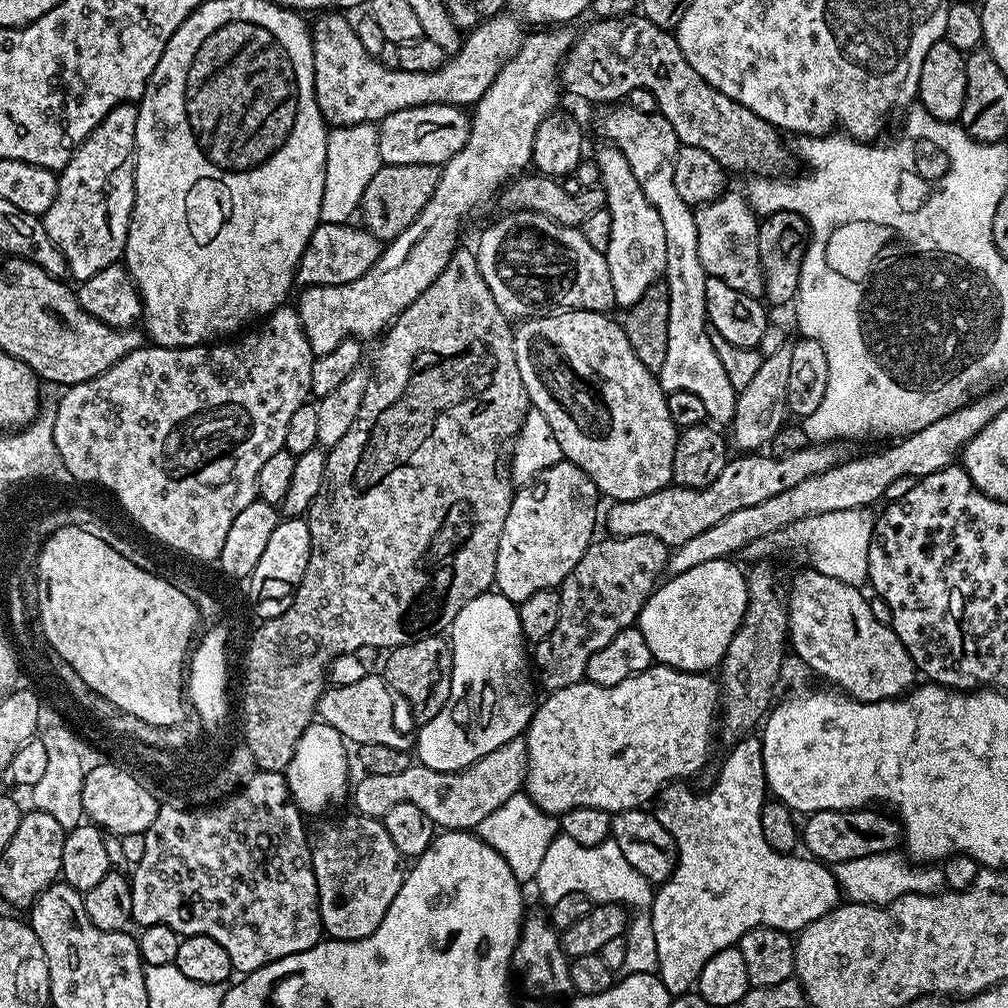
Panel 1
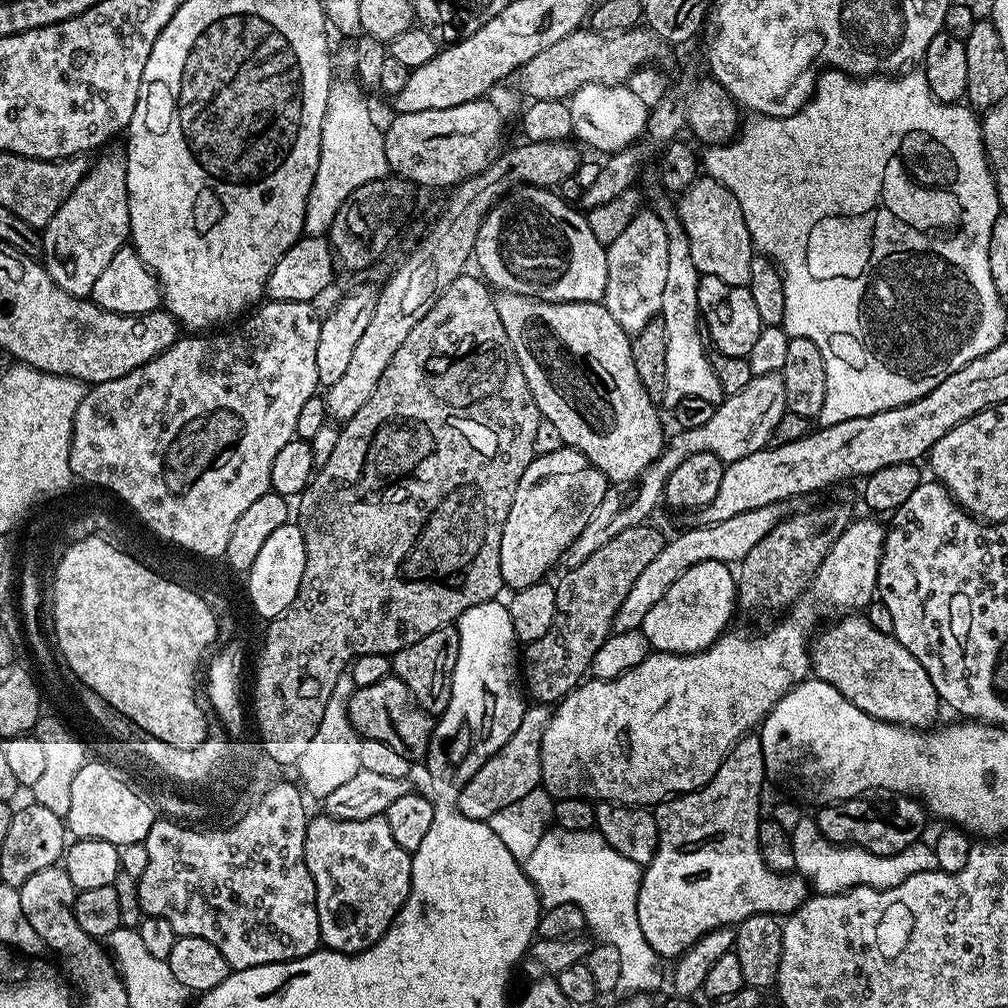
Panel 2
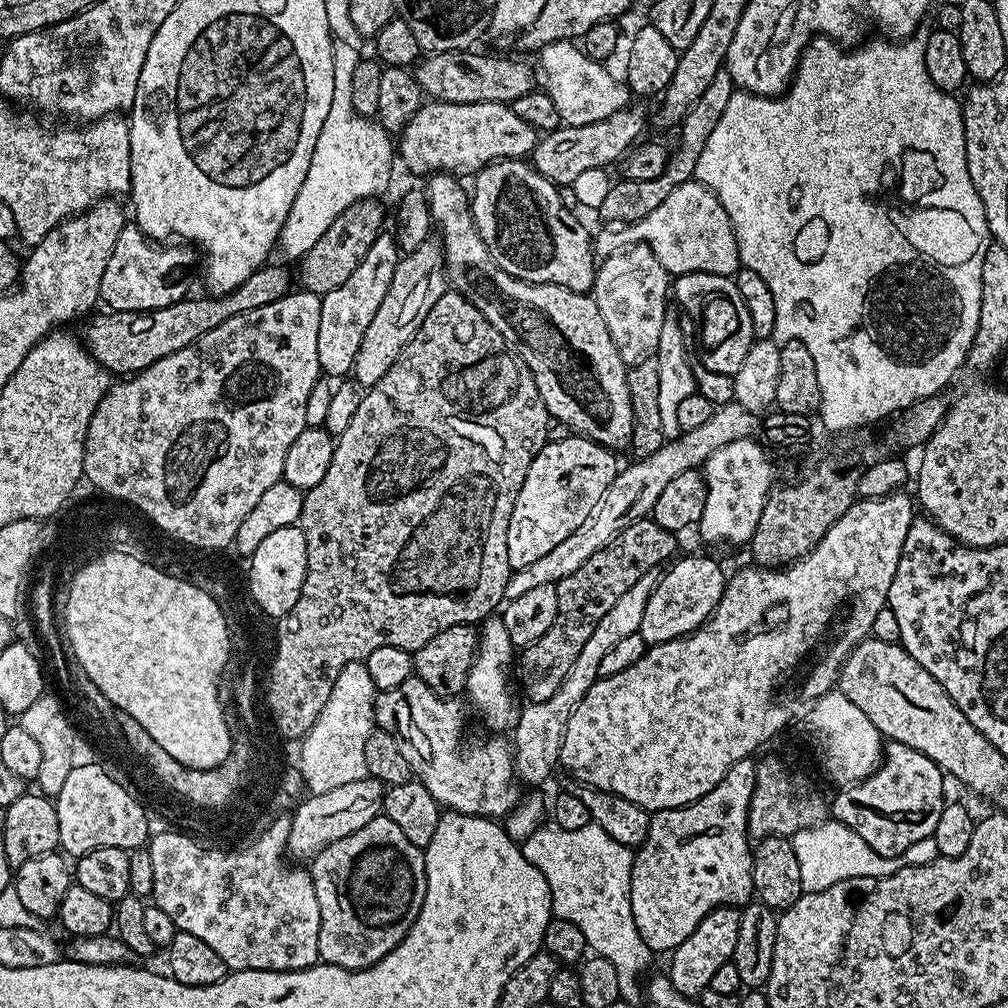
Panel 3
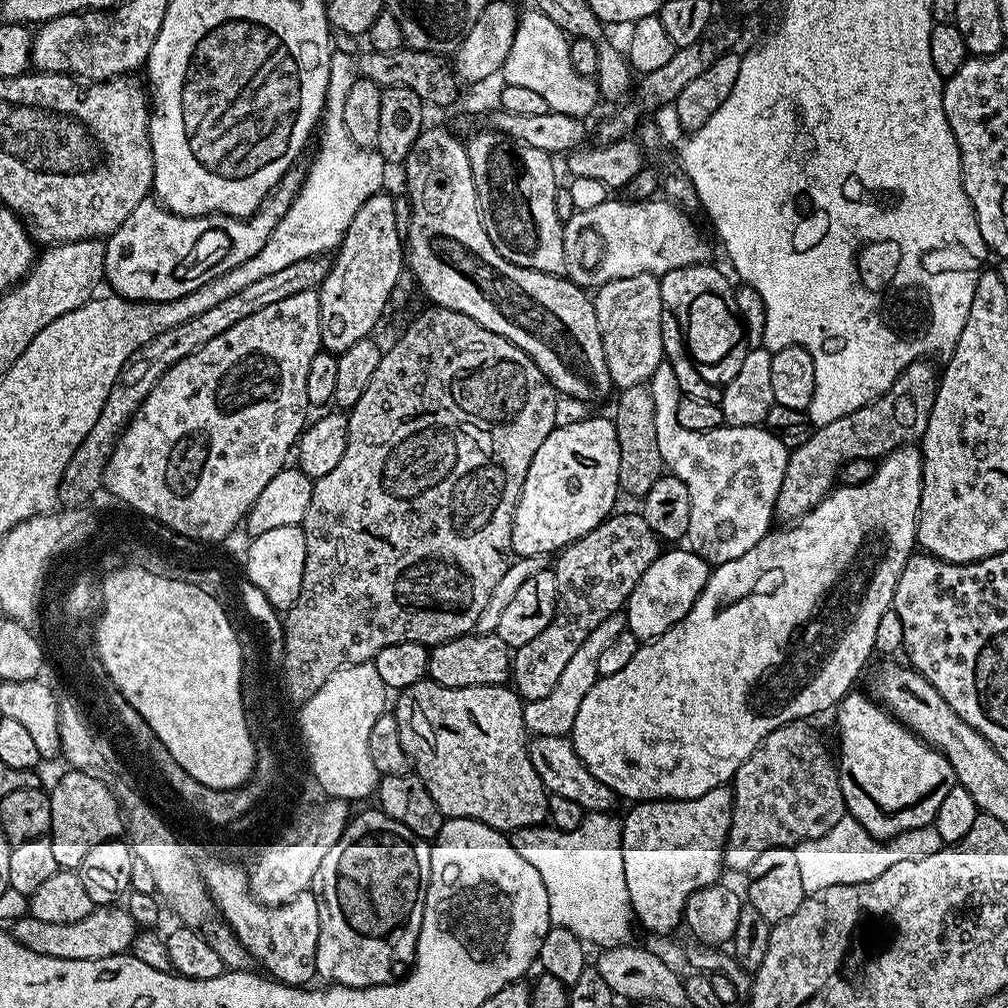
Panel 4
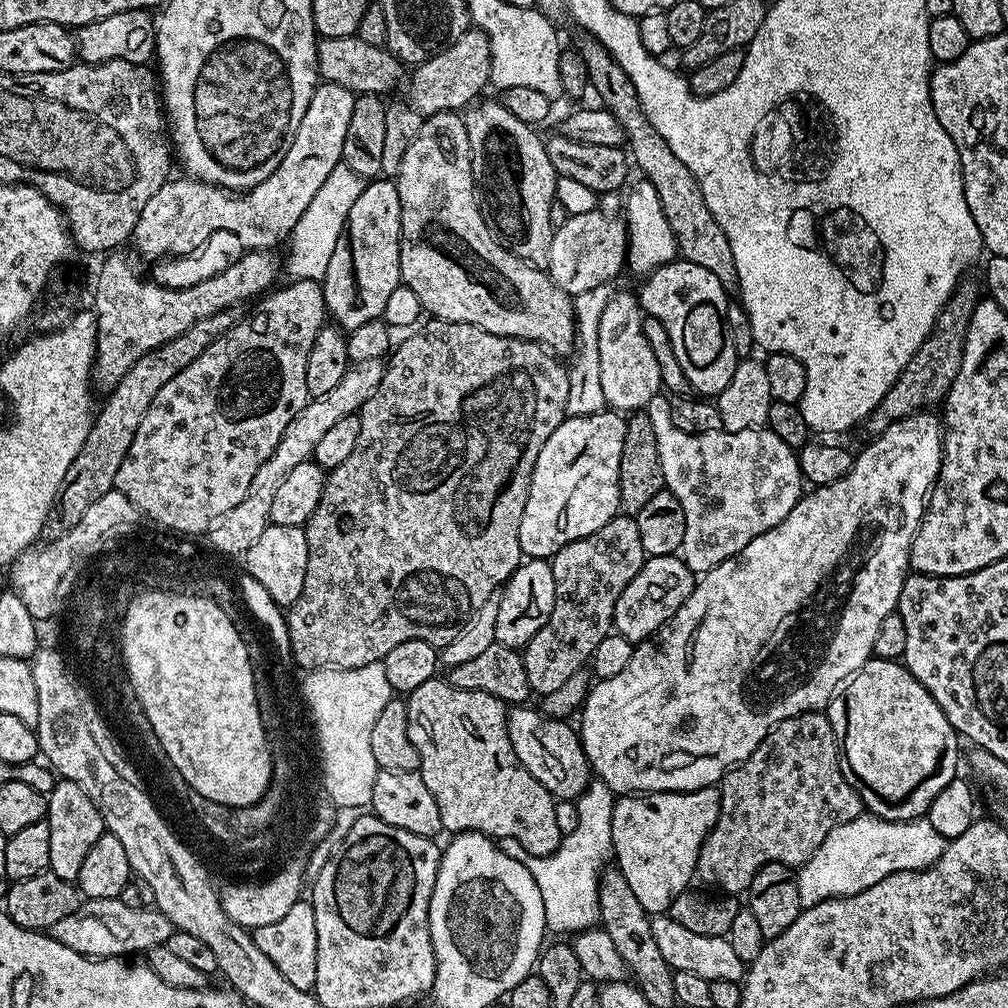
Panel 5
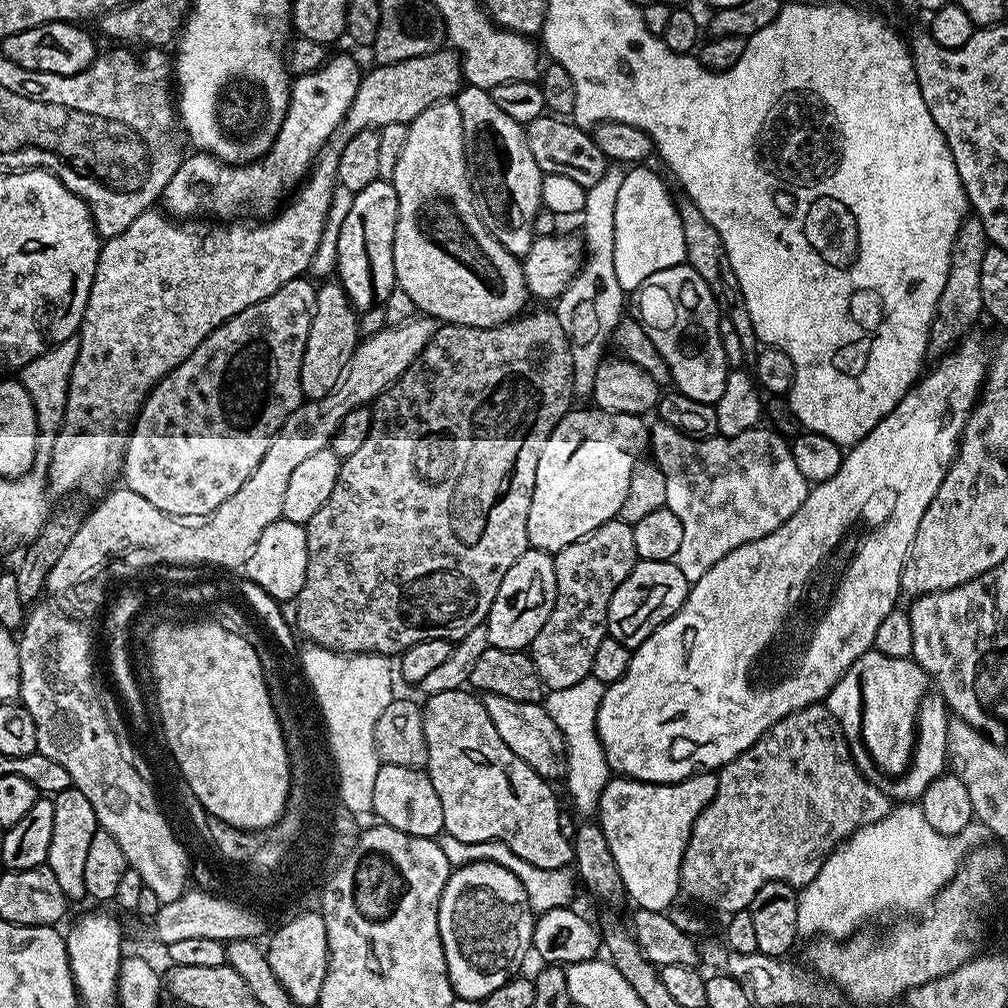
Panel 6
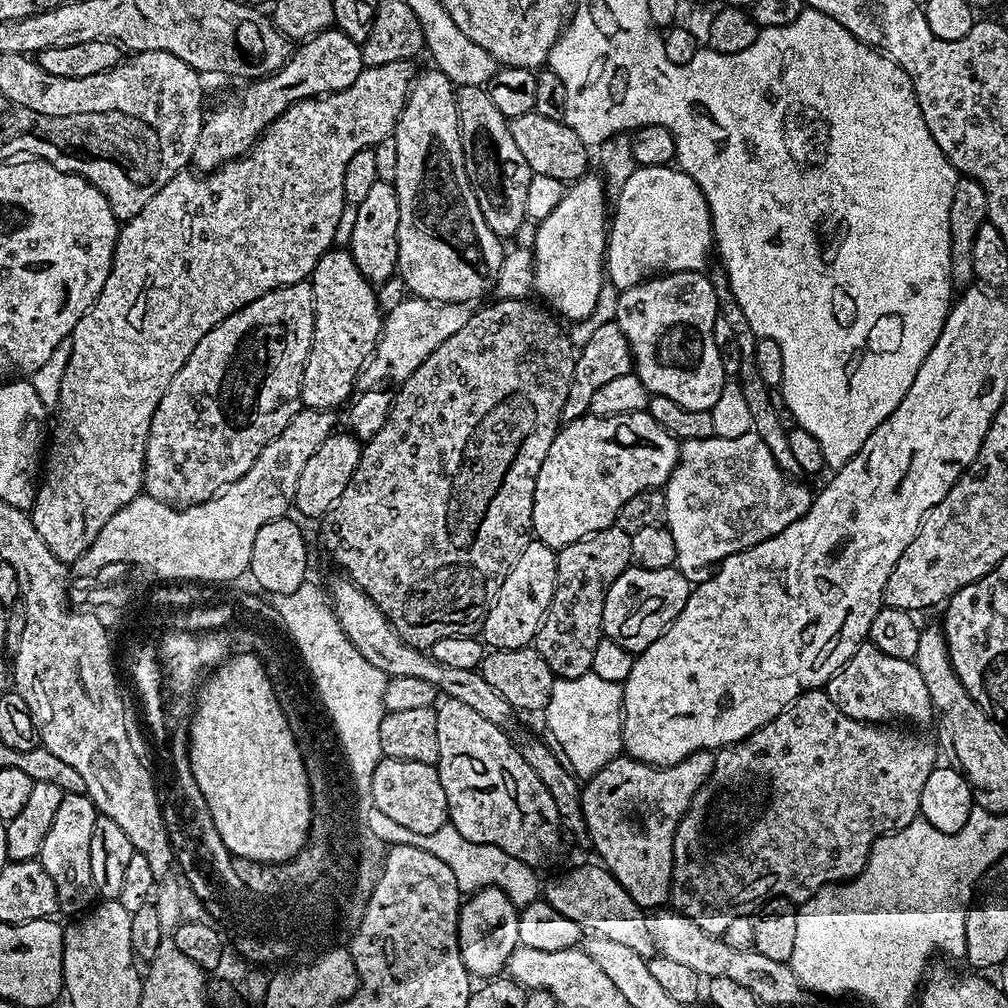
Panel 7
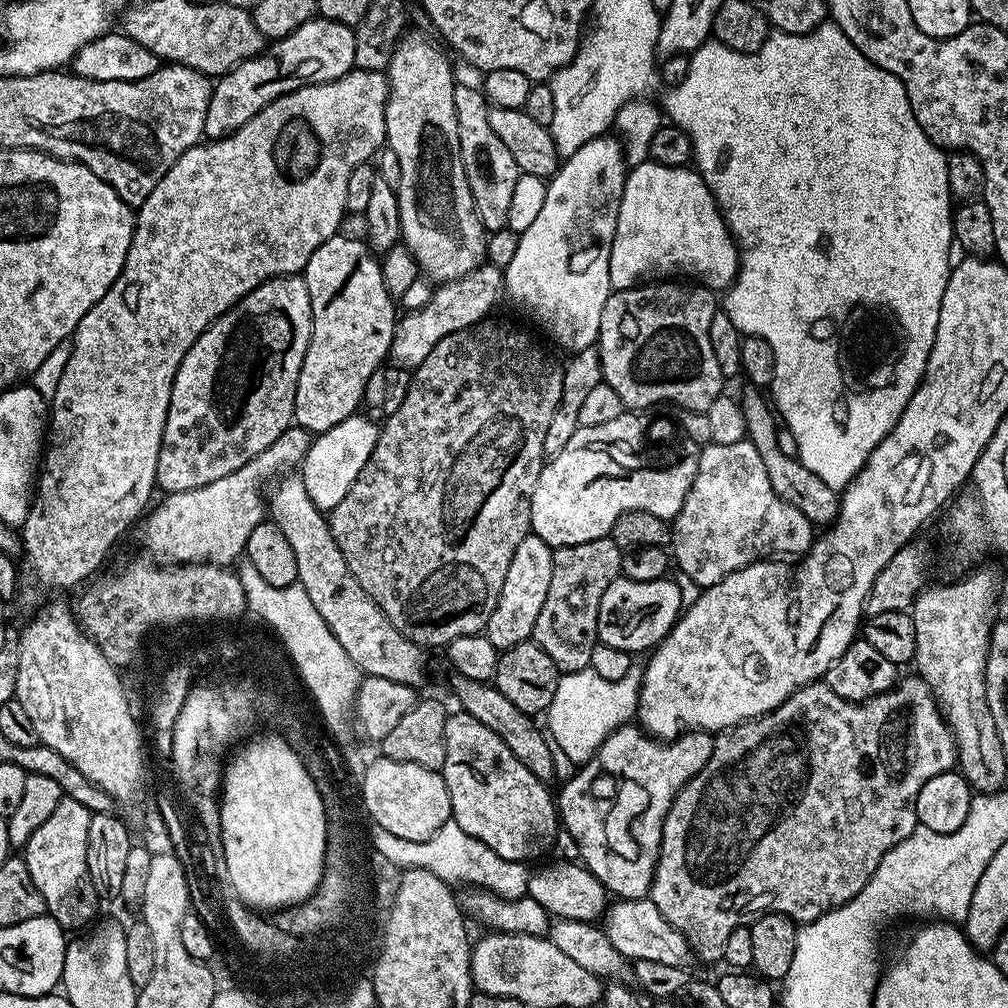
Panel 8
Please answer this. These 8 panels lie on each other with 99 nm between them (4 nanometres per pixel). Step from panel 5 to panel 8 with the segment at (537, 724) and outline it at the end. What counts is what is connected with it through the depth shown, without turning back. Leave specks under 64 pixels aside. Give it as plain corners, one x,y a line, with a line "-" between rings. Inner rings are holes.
281,475
271,488
266,496
267,515
271,523
276,524
278,530
282,530
282,534
286,534
286,542
290,542
290,550
294,550
294,562
298,562
297,581
309,594
315,609
322,614
330,633
338,638
339,645
346,650
364,676
390,678
390,682
402,682
419,689
420,683
424,680
424,671
428,668
429,653
413,640
407,640
390,622
390,618
386,618
386,614
377,606
374,598
370,598
370,594
366,594
366,590
358,586
358,578
350,574
350,566
346,566
346,558
342,558
342,550
338,550
338,542
334,542
334,534
328,525
328,516
321,512
318,506
314,506
314,502
310,502
310,494
306,494
306,486
302,483
300,475

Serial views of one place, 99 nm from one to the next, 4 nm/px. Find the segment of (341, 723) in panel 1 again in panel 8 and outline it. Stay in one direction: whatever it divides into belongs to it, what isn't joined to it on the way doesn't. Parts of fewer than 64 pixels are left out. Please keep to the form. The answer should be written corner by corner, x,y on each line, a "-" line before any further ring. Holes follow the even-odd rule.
463,710
453,711
446,722
446,758
442,775
446,782
446,790
450,794
450,806
452,807
451,819
455,820
466,834
478,838
494,854
498,854
507,860
519,860
529,862
535,856
540,856
544,851
553,847
553,841
558,831
558,804
548,793
549,785
543,780
534,778
514,754
510,754
510,746
494,734
494,730
486,730
478,718
471,716

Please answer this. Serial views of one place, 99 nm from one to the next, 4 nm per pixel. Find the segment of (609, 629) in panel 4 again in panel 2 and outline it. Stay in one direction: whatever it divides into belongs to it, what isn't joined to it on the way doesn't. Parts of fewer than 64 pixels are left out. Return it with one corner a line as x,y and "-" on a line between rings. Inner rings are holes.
771,504
770,506
758,506
754,510
746,510
742,514
734,514
734,518
726,518
726,522
714,522
713,524
696,524
685,532
680,532
676,537
665,539
662,550
658,550
654,562
638,574
634,586
630,586
630,594
618,606
618,614
612,623
613,629
617,632
634,632
643,625
646,614
654,610
654,606
686,574
690,566
698,566
702,562
722,562
729,566
739,565
741,560
778,526
778,522
784,519
786,508
784,504
-
528,706
514,736
466,782
457,800
457,806
466,818
487,822
491,816
498,814
498,810
502,810
502,806
510,806
510,802
518,802
526,798
530,790
541,787
542,734
546,734
549,715
547,707

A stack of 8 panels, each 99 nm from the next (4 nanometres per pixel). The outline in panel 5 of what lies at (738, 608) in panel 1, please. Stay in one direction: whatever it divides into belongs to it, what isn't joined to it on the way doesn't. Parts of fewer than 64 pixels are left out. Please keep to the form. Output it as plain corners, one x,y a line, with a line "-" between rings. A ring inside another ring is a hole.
679,555
647,557
642,570
634,574
630,586
626,586
626,590
622,590
622,598
618,598
618,606
614,610
615,631
633,642
648,639
681,608
686,598
690,598
696,581
697,577

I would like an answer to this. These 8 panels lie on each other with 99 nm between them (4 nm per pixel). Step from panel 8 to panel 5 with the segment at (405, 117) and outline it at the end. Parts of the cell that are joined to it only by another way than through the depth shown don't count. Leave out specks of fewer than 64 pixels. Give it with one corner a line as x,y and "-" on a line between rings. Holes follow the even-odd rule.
459,111
436,112
425,119
394,179
400,199
400,279
418,296
429,317
473,324
499,336
533,340
560,358
573,351
576,347
573,297
560,290
547,271
539,272
535,263
519,260
509,252
484,219
476,181
472,179
470,142

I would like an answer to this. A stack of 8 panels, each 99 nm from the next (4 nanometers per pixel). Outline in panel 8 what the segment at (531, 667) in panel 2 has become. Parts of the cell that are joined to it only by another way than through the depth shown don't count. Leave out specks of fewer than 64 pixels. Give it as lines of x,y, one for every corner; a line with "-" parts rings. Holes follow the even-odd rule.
611,535
553,551
554,570
550,574
550,590
546,590
546,602
542,602
530,640
550,654
554,666
558,666
562,674
588,667
590,654
594,654
594,646
600,639
598,606
602,606
602,594
606,594
606,586
610,586
610,582
622,576
621,551

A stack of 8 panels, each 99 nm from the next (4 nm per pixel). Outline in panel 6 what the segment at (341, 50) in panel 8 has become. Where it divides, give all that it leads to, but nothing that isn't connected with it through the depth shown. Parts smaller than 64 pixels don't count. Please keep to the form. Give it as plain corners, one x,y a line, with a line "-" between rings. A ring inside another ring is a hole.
332,55
320,68
296,76
290,84
288,115
279,124
278,135
263,159
233,166
207,152
185,155
178,170
174,170
174,178
170,178
164,187
163,211
173,218
236,218
249,204
257,212
257,217
271,217
285,199
284,187
295,189
307,177
320,151
343,125
361,79
362,68
356,65
354,57

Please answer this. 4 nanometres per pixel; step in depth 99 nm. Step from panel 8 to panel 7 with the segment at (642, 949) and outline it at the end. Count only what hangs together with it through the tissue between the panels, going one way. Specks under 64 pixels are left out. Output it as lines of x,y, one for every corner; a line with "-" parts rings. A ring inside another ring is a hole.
656,910
647,917
649,932
655,944
655,951
661,956
670,958
679,964
694,970
702,978
731,978
732,981
746,986
754,998
758,998
761,1005
768,1004
796,1004
802,995
800,980
788,964
773,962
763,954
754,950
733,950
726,946
726,942
719,936
711,936
698,922
690,922
690,918
675,910

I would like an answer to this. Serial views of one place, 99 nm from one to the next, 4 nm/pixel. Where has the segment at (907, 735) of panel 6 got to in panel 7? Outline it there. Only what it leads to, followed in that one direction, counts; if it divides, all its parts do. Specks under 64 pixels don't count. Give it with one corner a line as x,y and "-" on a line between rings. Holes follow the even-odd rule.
867,642
848,659
847,664
839,672
833,674
826,685
828,697
834,701
844,713
855,720
865,722
904,722
913,720
916,724
924,724
933,719
930,694
926,690
926,682
922,682
922,674
918,674
915,663
902,658
890,658
890,654
882,654

